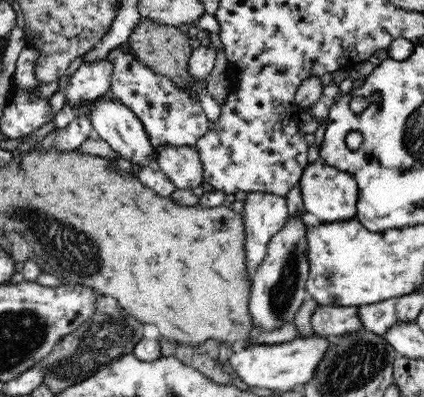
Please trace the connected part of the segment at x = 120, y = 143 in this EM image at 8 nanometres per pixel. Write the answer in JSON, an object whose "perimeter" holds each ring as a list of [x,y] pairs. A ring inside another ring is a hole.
{"perimeter":[[[97,97],[95,101],[89,101],[83,107],[69,107],[66,103],[60,112],[55,114],[54,123],[57,128],[69,125],[73,119],[87,116],[91,120],[94,131],[99,138],[105,140],[125,160],[129,160],[137,169],[141,167],[157,167],[155,159],[155,147],[150,143],[147,131],[143,122],[124,103],[118,100],[109,100],[104,97]]]}

